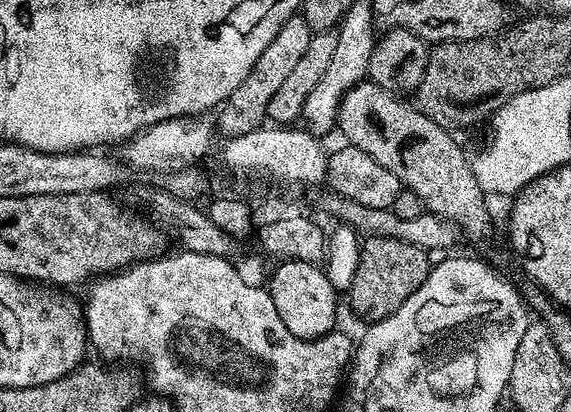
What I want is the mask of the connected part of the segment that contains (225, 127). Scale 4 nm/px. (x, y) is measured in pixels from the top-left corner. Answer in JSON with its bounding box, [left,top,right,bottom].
[217,16,311,139]

